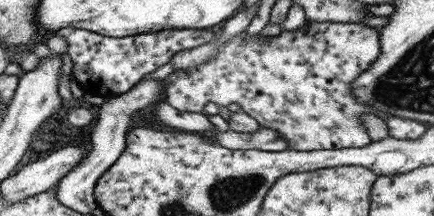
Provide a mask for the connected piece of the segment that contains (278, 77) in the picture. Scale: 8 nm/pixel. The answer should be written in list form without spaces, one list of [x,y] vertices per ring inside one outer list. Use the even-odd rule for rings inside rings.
[[[307,19],[300,28],[294,31],[286,31],[281,29],[277,36],[260,36],[259,34],[254,34],[249,36],[246,34],[246,30],[226,39],[226,42],[222,43],[216,51],[214,57],[210,57],[208,61],[204,63],[198,63],[194,67],[188,67],[184,71],[174,71],[166,77],[166,83],[164,83],[164,102],[170,105],[172,108],[182,112],[200,113],[203,112],[205,104],[208,102],[213,102],[218,104],[218,106],[228,106],[228,104],[236,104],[238,108],[244,114],[248,114],[256,120],[262,128],[268,128],[274,132],[280,134],[280,138],[286,140],[286,146],[288,150],[294,151],[308,151],[308,150],[330,150],[333,148],[358,148],[361,146],[366,146],[371,140],[366,133],[366,127],[362,125],[360,121],[360,116],[362,114],[372,114],[372,107],[358,101],[352,91],[350,91],[350,84],[352,80],[358,76],[358,74],[368,70],[370,64],[378,58],[380,54],[380,43],[378,43],[378,29],[373,28],[363,23],[339,23],[339,22],[318,22],[311,21]]]

